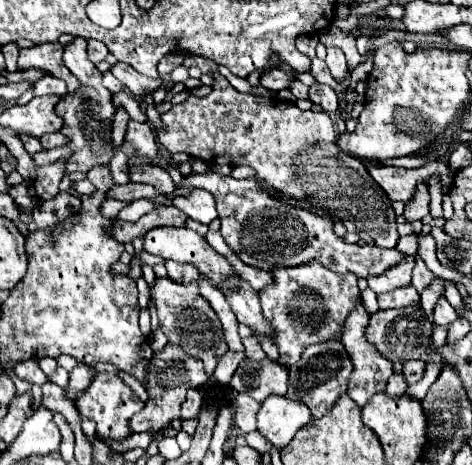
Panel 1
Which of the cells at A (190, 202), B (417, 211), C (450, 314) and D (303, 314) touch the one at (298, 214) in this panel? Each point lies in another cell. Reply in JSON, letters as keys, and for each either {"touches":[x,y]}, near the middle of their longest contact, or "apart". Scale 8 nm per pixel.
{"A":{"touches":[212,195]},"B":"apart","C":"apart","D":{"touches":[318,263]}}

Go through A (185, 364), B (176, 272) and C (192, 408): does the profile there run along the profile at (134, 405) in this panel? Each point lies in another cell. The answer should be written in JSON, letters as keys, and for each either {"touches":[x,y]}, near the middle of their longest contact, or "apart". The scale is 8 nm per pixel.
{"A":{"touches":[131,417]},"B":"apart","C":"apart"}

